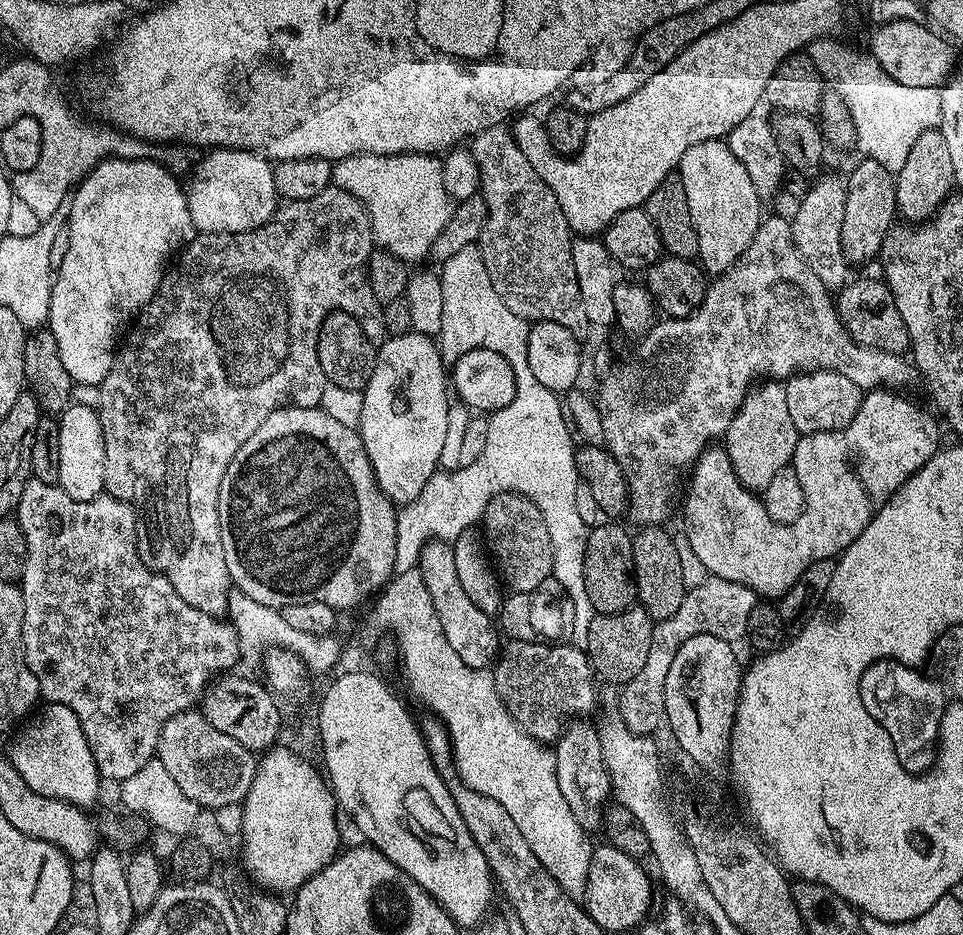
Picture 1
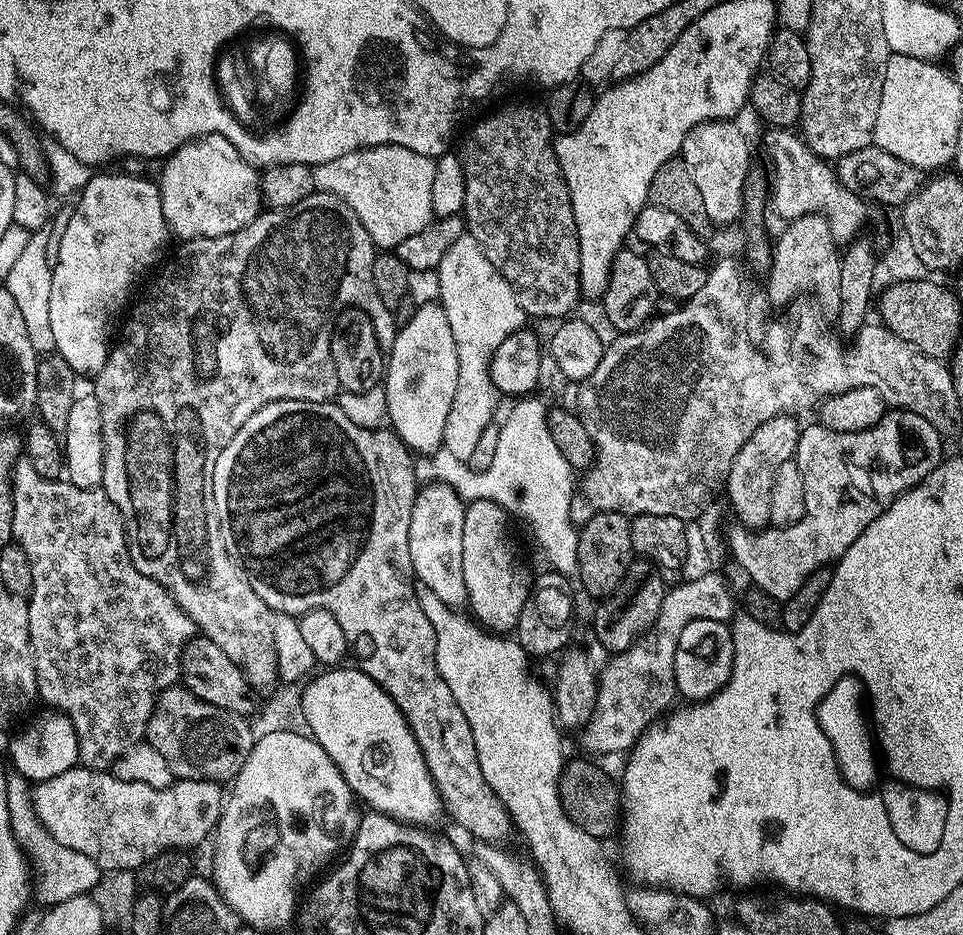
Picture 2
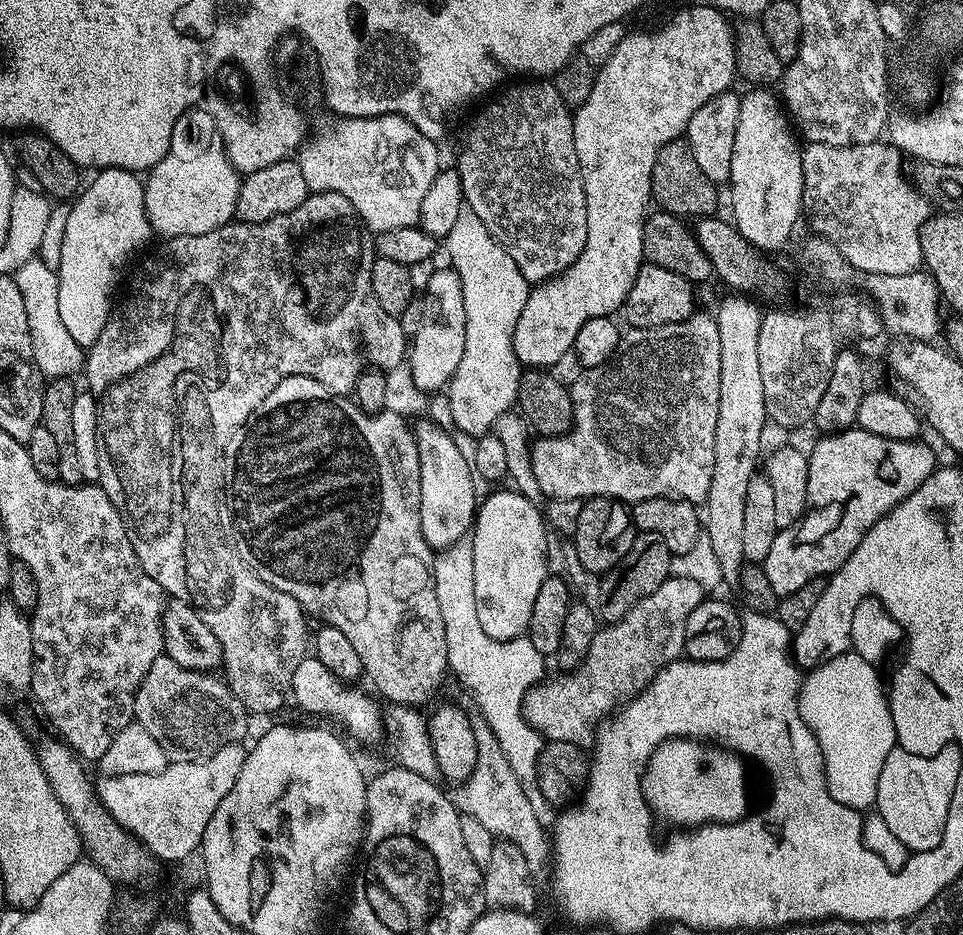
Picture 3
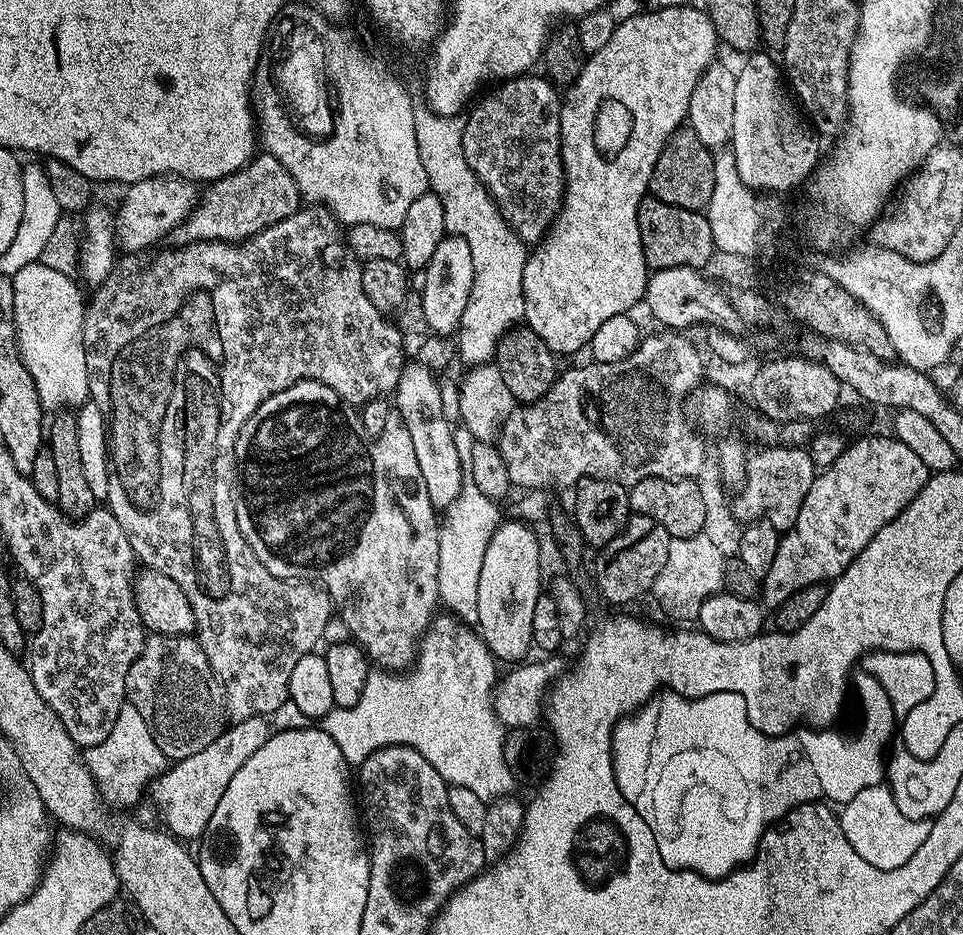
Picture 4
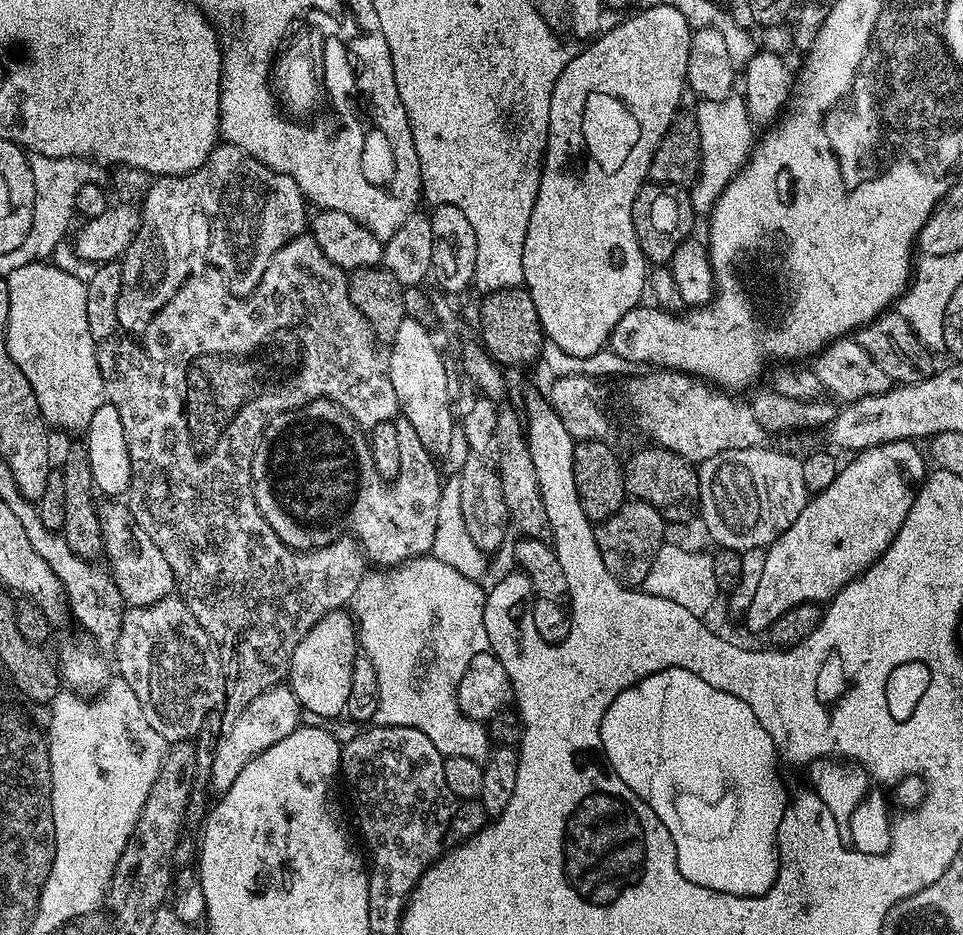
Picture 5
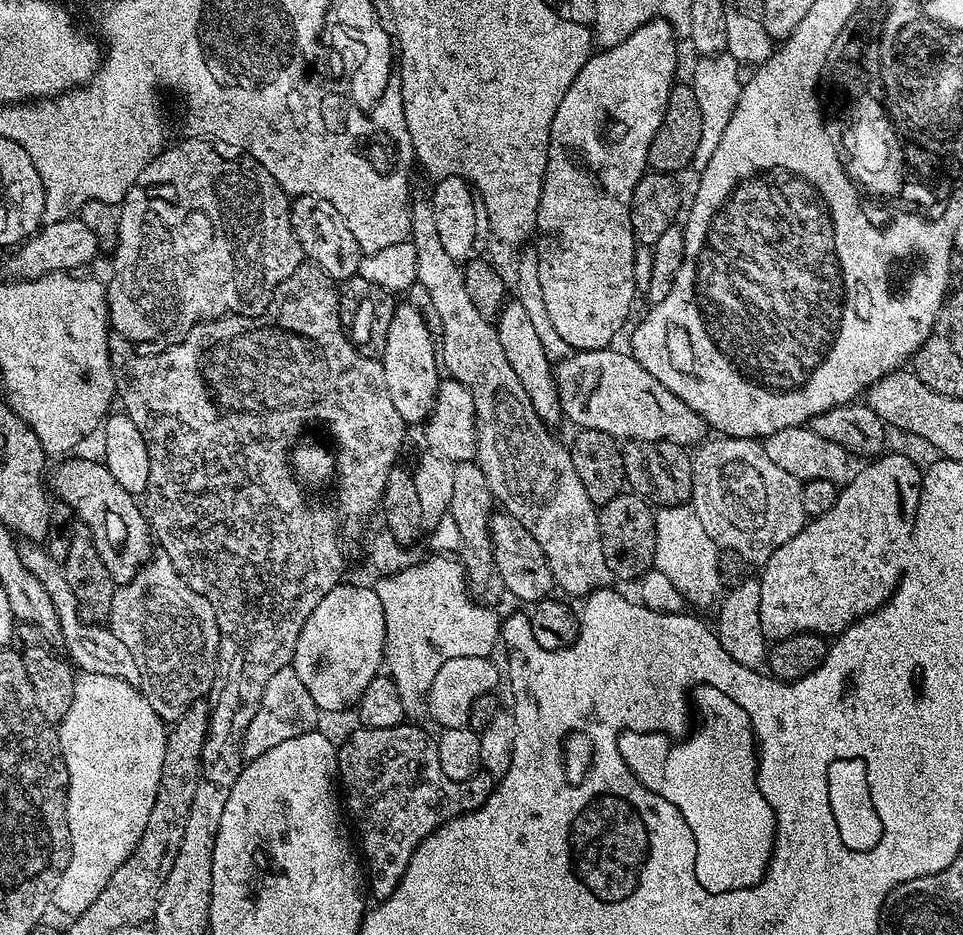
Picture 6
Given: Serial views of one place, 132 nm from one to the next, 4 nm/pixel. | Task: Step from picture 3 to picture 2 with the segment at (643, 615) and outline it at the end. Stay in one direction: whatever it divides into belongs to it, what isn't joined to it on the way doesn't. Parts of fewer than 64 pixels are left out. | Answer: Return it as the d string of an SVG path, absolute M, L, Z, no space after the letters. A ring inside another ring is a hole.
M711 570L701 577L685 579L685 584L677 588L669 587L652 627L626 651L615 653L604 669L599 669L596 704L591 720L582 729L584 744L590 751L601 752L604 756L611 752L627 753L636 745L641 733L673 707L672 699L678 696L674 654L682 630L695 620L731 621L738 608L731 586L716 572Z

